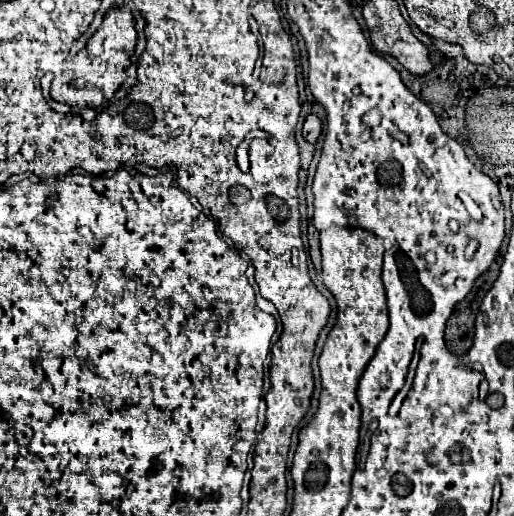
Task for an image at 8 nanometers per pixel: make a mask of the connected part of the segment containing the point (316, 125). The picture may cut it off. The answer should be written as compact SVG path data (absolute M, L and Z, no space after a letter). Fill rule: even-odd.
M308 115L306 121L304 121L304 129L302 129L302 135L308 143L316 143L318 137L320 137L320 131L322 131L322 123L316 115Z

